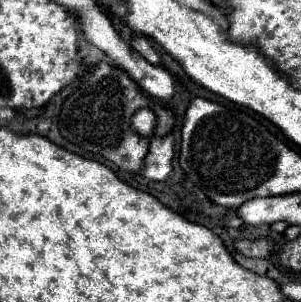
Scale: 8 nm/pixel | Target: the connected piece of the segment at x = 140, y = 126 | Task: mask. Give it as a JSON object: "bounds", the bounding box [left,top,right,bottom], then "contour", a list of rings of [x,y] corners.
{"bounds":[131,108,155,136],"contour":[[[141,108],[135,114],[135,118],[131,118],[131,126],[141,136],[151,136],[153,134],[153,126],[155,126],[155,114],[151,110],[147,110],[147,108]]]}

